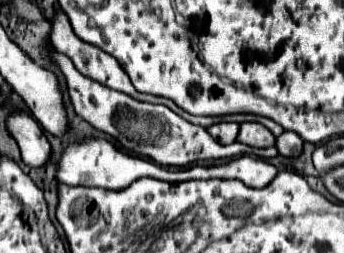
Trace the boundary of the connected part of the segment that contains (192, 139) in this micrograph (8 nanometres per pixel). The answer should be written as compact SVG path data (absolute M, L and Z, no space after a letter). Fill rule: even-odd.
M45 46L45 48L49 52L49 60L55 62L65 76L67 94L71 98L71 106L73 106L75 114L81 116L83 120L87 120L93 128L113 136L129 152L145 156L161 166L187 166L187 164L201 162L201 160L237 158L237 156L245 156L245 154L257 156L257 158L277 156L275 148L251 148L251 146L245 146L241 142L233 142L233 144L223 146L215 138L211 138L205 128L183 120L181 116L171 112L167 106L139 102L125 92L111 90L95 80L89 80L73 66L73 62L65 54L53 50L51 46Z

